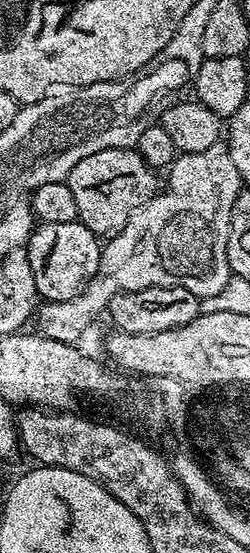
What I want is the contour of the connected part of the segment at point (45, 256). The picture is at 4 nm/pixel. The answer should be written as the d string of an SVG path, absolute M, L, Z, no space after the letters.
M80 220L69 223L39 223L26 244L28 261L43 301L68 301L83 293L99 269L100 238Z

